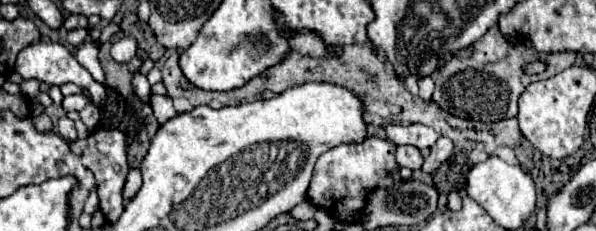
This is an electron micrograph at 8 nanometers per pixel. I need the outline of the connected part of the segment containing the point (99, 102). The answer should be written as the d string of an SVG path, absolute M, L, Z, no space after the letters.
M38 41L34 45L28 45L26 49L22 49L18 53L18 61L16 61L16 71L22 75L22 79L36 79L40 83L48 83L48 85L64 85L64 83L76 83L82 89L90 91L90 99L94 101L94 105L98 109L106 107L106 89L102 83L96 83L90 73L76 61L76 57L60 43L46 43L46 41Z

